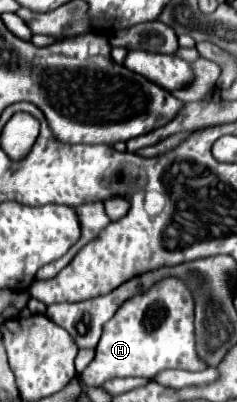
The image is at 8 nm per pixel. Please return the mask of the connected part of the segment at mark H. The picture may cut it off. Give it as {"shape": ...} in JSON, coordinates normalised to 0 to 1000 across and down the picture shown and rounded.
{"shape":[[[751,692],[675,697],[616,731],[557,736],[473,796],[447,801],[430,841],[405,861],[397,896],[346,925],[371,960],[422,960],[464,940],[523,935],[658,935],[709,915],[861,920],[861,900],[827,881],[819,836],[819,749],[789,711]]]}

